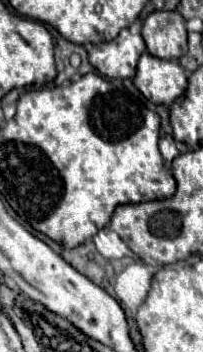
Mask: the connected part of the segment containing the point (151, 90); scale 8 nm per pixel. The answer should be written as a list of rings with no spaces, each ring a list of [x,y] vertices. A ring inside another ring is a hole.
[[[143,53],[133,83],[147,101],[155,105],[171,105],[185,93],[187,75],[177,61],[167,61]]]

